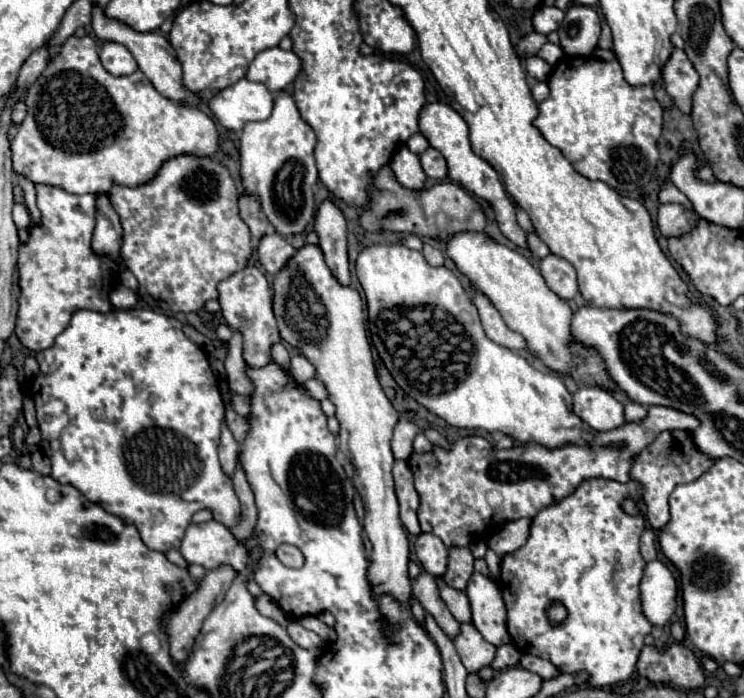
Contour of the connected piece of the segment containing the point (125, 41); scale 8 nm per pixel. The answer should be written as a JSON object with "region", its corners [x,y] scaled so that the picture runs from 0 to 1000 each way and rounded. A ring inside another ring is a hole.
{"region":[[[124,7],[124,42],[129,47],[132,56],[140,56],[140,59],[156,59],[156,62],[164,62],[167,67],[172,67],[172,73],[180,79],[188,102],[204,116],[204,122],[223,139],[231,139],[234,145],[247,145],[247,148],[255,148],[255,150],[263,150],[266,148],[266,136],[258,136],[253,133],[247,125],[245,125],[245,105],[242,105],[242,87],[237,82],[237,73],[231,70],[231,64],[226,62],[226,56],[218,50],[218,47],[188,47],[188,44],[180,44],[177,39],[167,36],[164,30],[156,30],[156,27],[148,27],[142,19],[140,19],[140,10],[134,7]]]}

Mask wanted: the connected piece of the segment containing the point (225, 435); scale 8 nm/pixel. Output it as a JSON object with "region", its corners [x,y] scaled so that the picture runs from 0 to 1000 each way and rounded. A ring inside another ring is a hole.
{"region":[[[298,603],[298,623],[296,623],[296,663],[298,663],[298,672],[312,681],[312,672],[317,669],[317,655],[320,655],[320,646],[323,646],[323,638],[317,635],[312,617],[306,615],[306,606]]]}

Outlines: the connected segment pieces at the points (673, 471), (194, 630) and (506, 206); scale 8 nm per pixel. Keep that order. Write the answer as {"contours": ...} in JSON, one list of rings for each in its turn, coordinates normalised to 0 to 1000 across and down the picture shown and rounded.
{"contours":[[[[890,617],[860,652],[852,655],[847,686],[863,698],[863,718],[868,723],[868,744],[884,761],[898,749],[898,709],[909,695],[933,689],[949,672],[954,672],[960,658],[941,649],[930,632],[930,623],[922,617]]],[[[301,809],[301,812],[296,812],[296,815],[280,818],[277,827],[269,832],[266,844],[263,844],[253,858],[247,858],[247,861],[237,870],[237,875],[231,875],[228,890],[226,890],[226,895],[223,895],[223,904],[226,904],[226,913],[228,913],[228,938],[231,938],[234,950],[247,950],[247,947],[250,947],[255,930],[261,927],[261,915],[266,913],[266,907],[269,907],[269,901],[272,901],[274,887],[277,887],[277,884],[285,878],[285,872],[301,858],[301,852],[304,852],[306,841],[312,838],[312,830],[315,830],[315,827],[317,827],[317,818],[315,818],[312,812],[306,812],[306,809]]],[[[578,148],[578,150],[570,153],[570,162],[565,162],[565,191],[602,231],[602,254],[608,259],[618,262],[626,274],[637,277],[640,282],[653,285],[661,294],[664,305],[667,305],[667,317],[669,317],[672,331],[677,334],[677,340],[683,340],[696,354],[707,354],[707,334],[694,319],[691,291],[685,288],[677,265],[672,262],[672,251],[667,248],[667,242],[656,231],[651,231],[648,225],[637,222],[634,208],[632,208],[632,196],[629,196],[626,173],[605,150],[599,150],[599,148]]]]}

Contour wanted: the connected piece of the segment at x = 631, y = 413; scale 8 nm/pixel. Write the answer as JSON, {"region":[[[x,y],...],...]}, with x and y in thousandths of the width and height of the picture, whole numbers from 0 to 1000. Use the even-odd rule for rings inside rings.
{"region":[[[849,574],[839,580],[839,592],[841,592],[841,606],[858,606],[871,595],[868,583],[863,583],[860,577],[849,577]]]}

